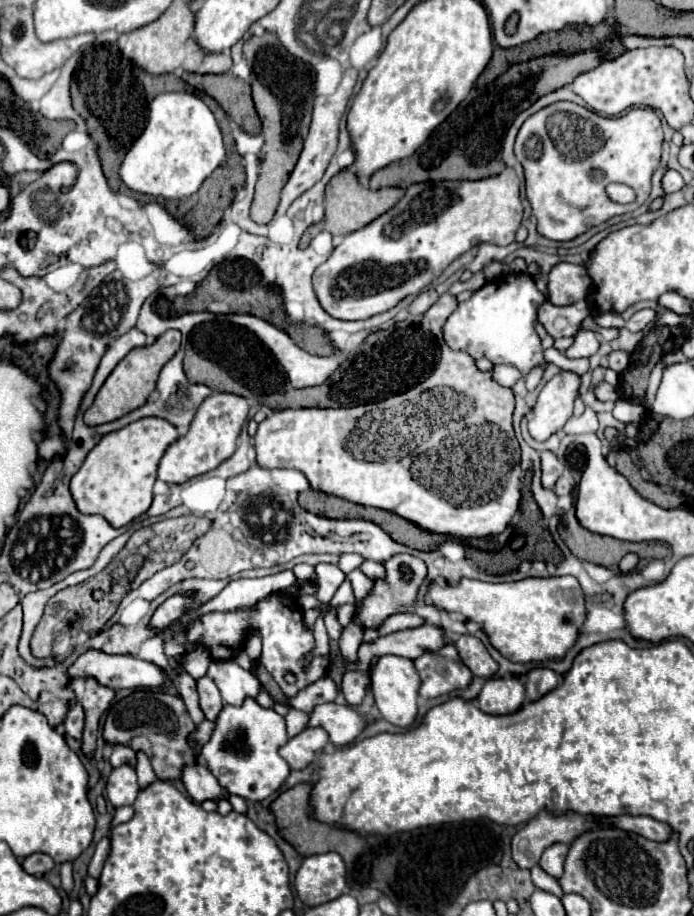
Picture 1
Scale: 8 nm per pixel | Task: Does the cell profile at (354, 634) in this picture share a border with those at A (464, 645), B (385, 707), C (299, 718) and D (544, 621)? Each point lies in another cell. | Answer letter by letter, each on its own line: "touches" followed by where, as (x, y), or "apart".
A: apart
B: apart
C: apart
D: apart

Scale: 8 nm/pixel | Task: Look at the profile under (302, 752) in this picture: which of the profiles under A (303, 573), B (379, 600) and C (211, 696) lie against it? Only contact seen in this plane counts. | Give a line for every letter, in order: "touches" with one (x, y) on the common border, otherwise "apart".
A: apart
B: apart
C: apart

